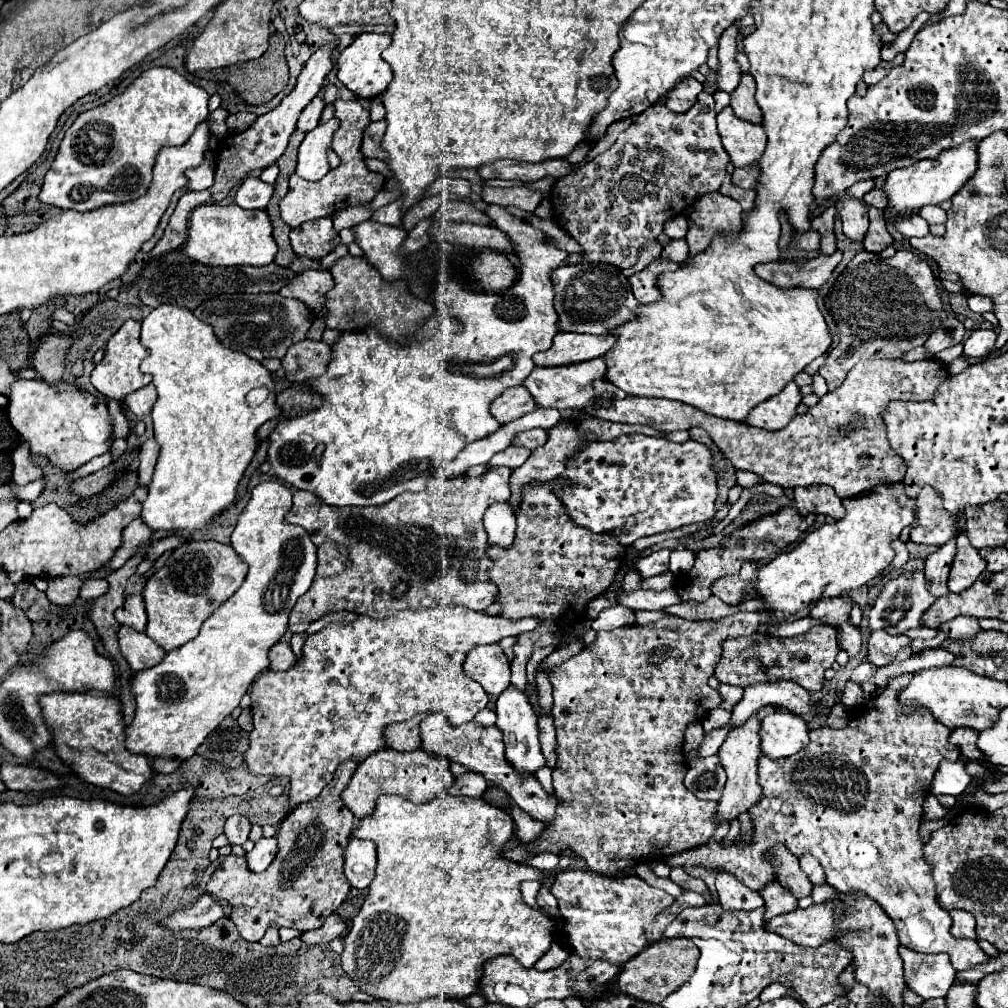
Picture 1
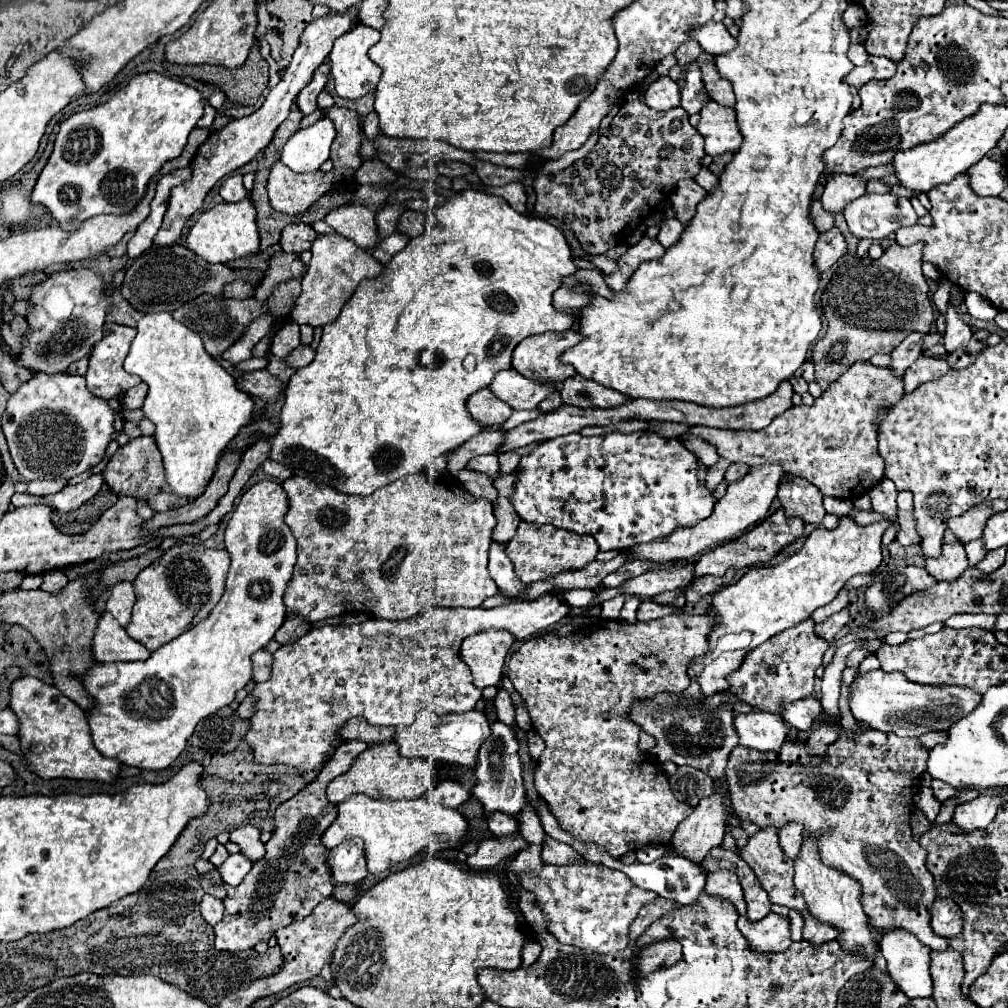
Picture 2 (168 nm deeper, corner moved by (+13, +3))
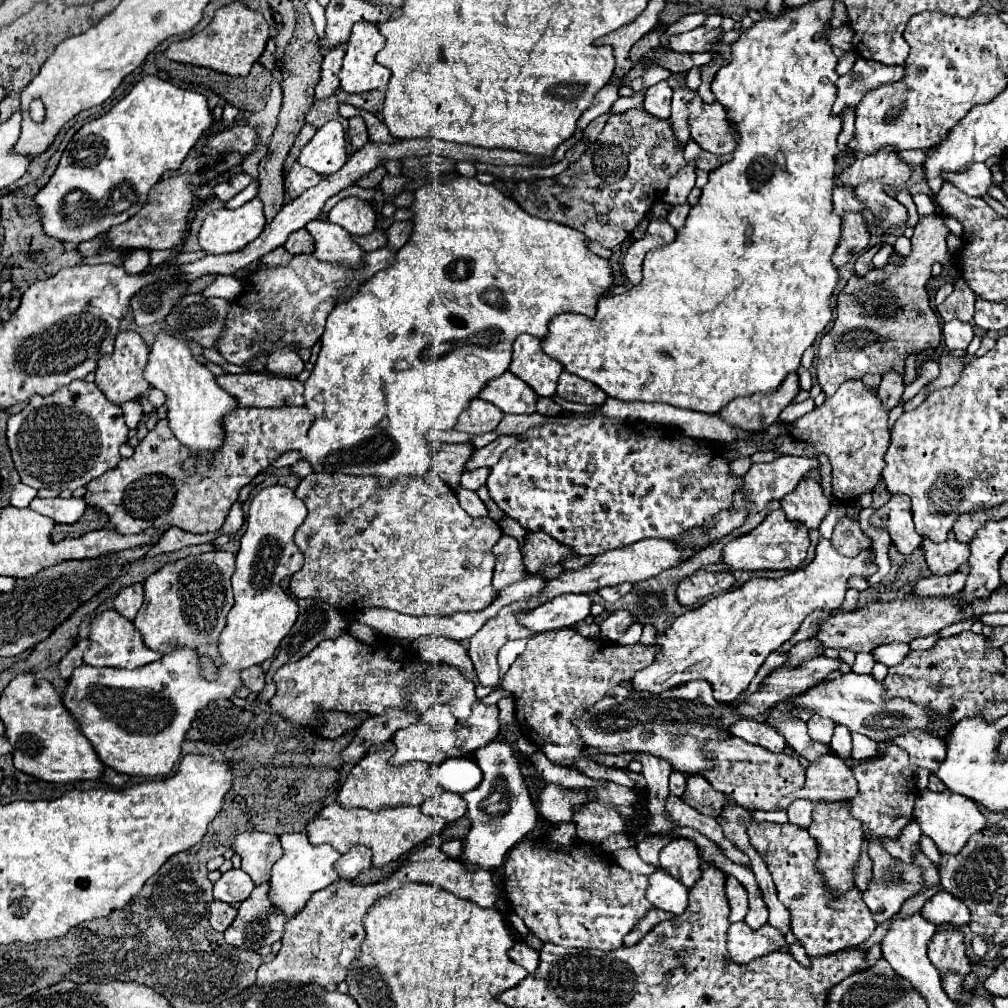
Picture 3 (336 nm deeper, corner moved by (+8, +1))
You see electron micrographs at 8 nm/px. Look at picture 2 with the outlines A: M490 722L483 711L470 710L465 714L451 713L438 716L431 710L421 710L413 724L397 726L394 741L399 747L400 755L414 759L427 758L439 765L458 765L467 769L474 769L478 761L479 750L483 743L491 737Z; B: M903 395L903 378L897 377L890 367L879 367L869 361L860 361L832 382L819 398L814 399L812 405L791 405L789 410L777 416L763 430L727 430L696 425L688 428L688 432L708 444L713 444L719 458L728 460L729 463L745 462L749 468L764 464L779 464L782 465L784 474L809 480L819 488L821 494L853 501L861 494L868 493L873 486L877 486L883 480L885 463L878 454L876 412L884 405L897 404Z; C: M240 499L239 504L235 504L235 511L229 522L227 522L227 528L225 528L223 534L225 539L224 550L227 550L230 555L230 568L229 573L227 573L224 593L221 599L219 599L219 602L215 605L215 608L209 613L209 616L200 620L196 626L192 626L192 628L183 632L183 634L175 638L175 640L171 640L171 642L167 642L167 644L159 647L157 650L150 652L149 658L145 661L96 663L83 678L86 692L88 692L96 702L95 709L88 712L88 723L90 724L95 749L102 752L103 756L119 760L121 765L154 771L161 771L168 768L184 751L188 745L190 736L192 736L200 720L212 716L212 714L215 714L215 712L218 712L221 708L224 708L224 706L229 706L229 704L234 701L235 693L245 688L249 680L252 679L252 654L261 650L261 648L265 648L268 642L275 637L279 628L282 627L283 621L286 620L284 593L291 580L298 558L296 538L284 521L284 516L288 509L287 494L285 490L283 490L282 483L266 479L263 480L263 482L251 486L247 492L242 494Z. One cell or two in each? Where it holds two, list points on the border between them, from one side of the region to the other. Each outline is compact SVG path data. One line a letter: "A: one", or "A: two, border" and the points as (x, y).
A: one
B: one
C: one

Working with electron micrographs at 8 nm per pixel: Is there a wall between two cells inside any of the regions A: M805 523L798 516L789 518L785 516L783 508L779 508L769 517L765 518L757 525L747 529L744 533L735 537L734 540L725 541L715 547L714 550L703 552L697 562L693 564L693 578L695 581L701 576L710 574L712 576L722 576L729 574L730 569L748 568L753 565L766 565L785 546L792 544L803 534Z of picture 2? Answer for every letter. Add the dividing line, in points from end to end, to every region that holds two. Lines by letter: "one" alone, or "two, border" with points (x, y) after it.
A: one

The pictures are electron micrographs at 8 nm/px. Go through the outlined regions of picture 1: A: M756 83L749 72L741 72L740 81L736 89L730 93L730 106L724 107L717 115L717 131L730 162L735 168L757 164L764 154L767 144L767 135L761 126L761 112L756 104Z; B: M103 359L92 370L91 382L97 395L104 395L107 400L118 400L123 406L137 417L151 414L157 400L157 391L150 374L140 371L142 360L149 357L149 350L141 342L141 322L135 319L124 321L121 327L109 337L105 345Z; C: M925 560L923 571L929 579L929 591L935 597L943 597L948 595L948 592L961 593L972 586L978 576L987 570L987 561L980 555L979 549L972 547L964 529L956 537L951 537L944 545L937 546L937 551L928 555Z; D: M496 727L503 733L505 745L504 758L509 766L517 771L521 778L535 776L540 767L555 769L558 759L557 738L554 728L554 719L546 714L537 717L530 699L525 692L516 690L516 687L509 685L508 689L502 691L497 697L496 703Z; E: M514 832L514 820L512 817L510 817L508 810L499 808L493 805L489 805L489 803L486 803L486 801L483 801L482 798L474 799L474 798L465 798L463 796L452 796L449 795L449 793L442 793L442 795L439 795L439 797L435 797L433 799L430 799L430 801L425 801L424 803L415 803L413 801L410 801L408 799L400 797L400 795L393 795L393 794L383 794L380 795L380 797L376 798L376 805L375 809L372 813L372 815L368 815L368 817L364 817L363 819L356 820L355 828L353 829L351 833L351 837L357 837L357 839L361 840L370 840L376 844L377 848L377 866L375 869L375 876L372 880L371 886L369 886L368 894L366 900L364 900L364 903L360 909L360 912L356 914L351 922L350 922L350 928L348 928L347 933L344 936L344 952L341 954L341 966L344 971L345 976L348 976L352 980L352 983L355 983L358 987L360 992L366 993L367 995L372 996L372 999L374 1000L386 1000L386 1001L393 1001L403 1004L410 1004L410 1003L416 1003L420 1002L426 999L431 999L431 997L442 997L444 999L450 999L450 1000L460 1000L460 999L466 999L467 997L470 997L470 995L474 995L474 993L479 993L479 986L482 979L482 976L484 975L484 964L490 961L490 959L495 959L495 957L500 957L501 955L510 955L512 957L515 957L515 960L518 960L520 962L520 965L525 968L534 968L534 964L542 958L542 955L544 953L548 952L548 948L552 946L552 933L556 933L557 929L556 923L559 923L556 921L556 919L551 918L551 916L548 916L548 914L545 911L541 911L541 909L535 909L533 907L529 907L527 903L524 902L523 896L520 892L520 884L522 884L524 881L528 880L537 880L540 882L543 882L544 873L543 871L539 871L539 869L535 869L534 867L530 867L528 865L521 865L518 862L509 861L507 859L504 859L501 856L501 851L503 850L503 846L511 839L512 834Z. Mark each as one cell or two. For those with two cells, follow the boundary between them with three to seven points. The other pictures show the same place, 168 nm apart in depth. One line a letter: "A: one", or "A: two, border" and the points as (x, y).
A: two, border (730, 106), (740, 118), (760, 125)
B: two, border (150, 384), (148, 383), (131, 392), (121, 401)
C: two, border (956, 537), (956, 552), (946, 582), (949, 591)
D: two, border (539, 719), (537, 723), (538, 737), (545, 765)
E: one

